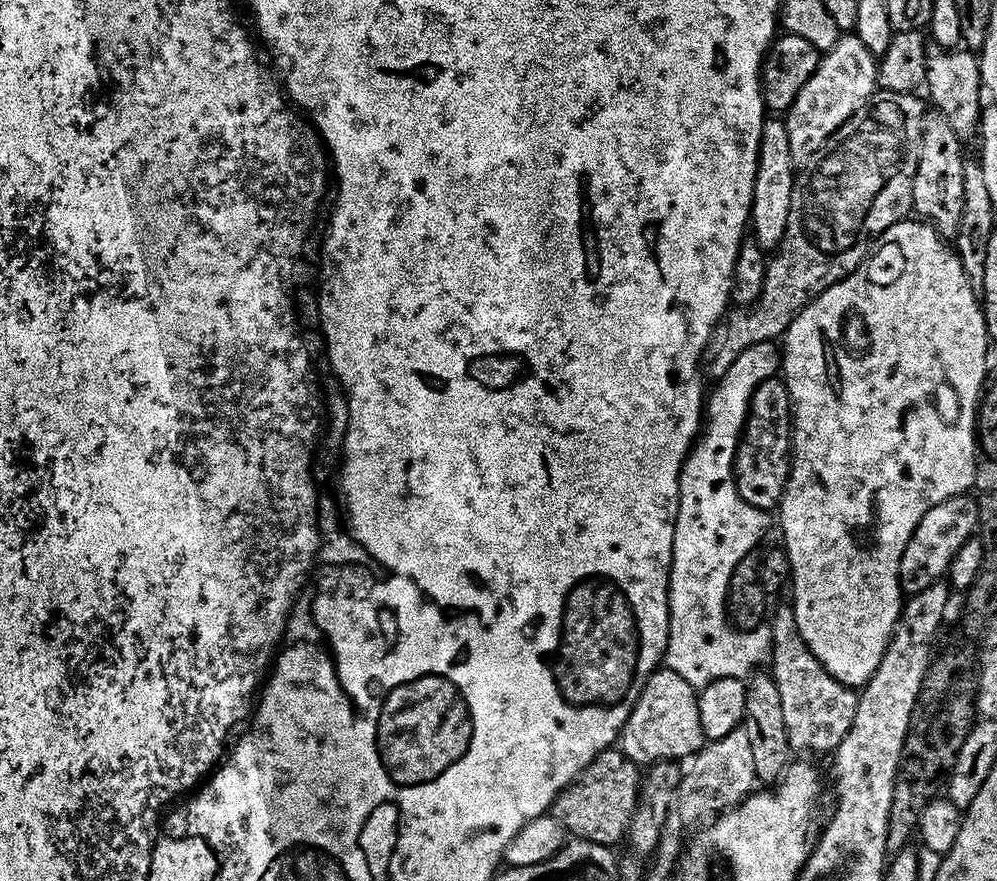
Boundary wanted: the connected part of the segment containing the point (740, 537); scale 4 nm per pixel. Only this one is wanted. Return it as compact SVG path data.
M767 340L766 342L755 343L748 346L746 350L742 350L738 354L738 358L730 364L730 368L726 370L726 374L717 379L716 388L707 395L705 401L705 415L702 420L702 429L697 441L694 443L692 450L684 460L683 466L680 468L679 476L679 510L676 515L675 532L674 532L674 550L672 551L671 574L668 577L668 649L664 651L664 660L666 667L674 670L678 674L682 674L682 678L686 678L686 682L691 684L693 688L699 690L705 688L710 682L714 682L718 678L747 678L757 671L761 666L769 663L772 655L772 630L771 627L761 626L759 628L737 628L730 623L730 613L727 609L729 582L733 576L733 570L738 562L745 556L753 553L754 549L765 536L769 526L771 516L765 509L751 506L746 502L740 494L738 494L735 483L735 458L736 452L740 445L740 439L743 436L744 425L747 424L748 410L754 391L761 382L775 377L782 366L782 352L775 341Z

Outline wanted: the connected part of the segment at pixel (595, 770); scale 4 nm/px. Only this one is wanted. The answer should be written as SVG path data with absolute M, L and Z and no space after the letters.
M619 750L600 752L584 771L557 796L550 812L562 822L565 833L595 844L616 846L625 839L642 779L641 769Z

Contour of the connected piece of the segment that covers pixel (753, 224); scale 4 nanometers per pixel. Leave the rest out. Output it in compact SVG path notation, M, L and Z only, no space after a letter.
M765 119L762 126L762 142L758 154L758 170L754 184L754 198L752 199L752 214L750 217L750 230L755 240L765 250L779 248L790 218L790 194L794 190L798 172L794 167L794 161L790 154L790 138L786 134L786 126L783 119Z

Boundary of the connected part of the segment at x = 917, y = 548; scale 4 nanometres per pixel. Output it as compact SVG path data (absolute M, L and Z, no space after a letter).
M971 495L950 496L948 499L928 507L918 522L900 563L900 587L905 593L921 592L926 586L945 579L952 559L967 540L977 535L980 509Z

